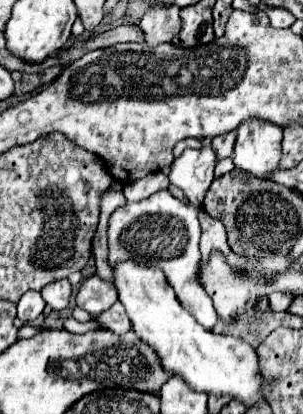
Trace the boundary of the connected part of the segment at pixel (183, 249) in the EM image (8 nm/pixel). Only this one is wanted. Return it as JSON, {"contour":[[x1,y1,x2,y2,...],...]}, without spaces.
{"contour":[[158,191,148,199,128,203,110,215,108,225,108,263,118,265,126,259,138,261,140,265,152,265,164,271,168,283,174,287,182,307,196,317,204,329,212,329,216,323,216,313,210,295,200,283,200,263,202,255,198,249,200,221,198,209,176,199,170,191]]}

